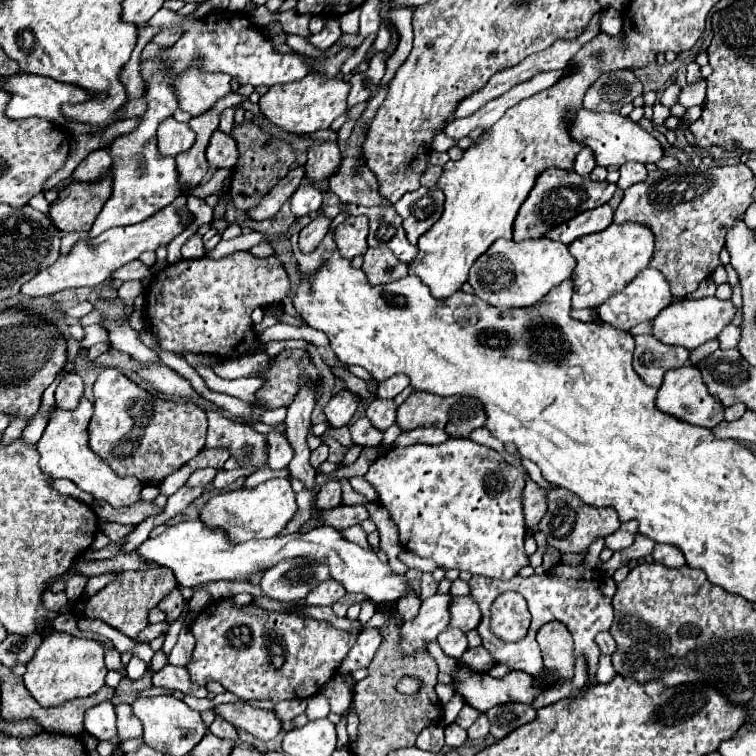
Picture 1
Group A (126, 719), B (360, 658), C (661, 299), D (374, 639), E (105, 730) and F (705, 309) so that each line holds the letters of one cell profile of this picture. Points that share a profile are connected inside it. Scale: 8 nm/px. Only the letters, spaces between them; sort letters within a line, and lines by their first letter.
A
B D
C
E
F

